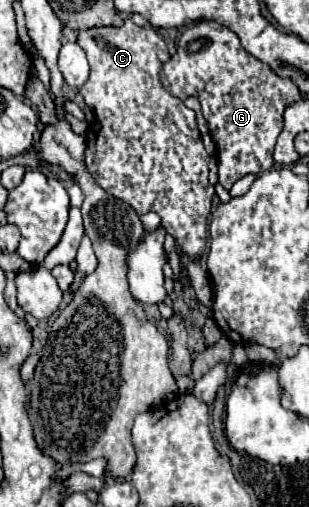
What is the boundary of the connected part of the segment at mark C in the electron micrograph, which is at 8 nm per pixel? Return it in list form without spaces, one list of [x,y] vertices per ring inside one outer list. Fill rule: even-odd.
[[[125,20],[121,28],[103,26],[79,30],[77,44],[87,52],[87,60],[91,64],[91,76],[79,92],[85,104],[95,112],[95,122],[87,130],[87,170],[107,194],[133,206],[137,214],[157,212],[161,216],[161,226],[183,248],[181,270],[185,274],[185,264],[205,252],[209,228],[207,220],[215,188],[209,184],[207,178],[209,154],[205,152],[201,142],[195,112],[189,110],[179,98],[171,96],[159,82],[161,66],[165,60],[169,60],[167,44],[152,26],[135,26],[131,20]]]

